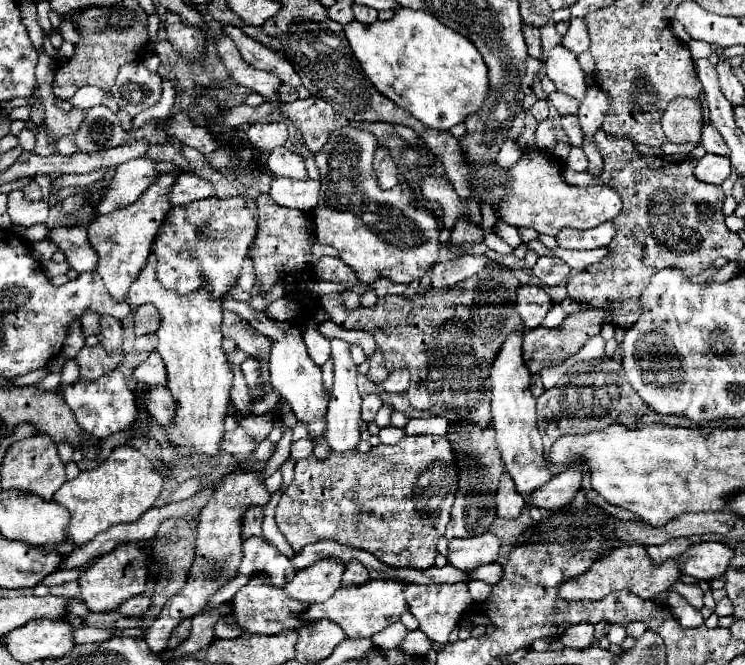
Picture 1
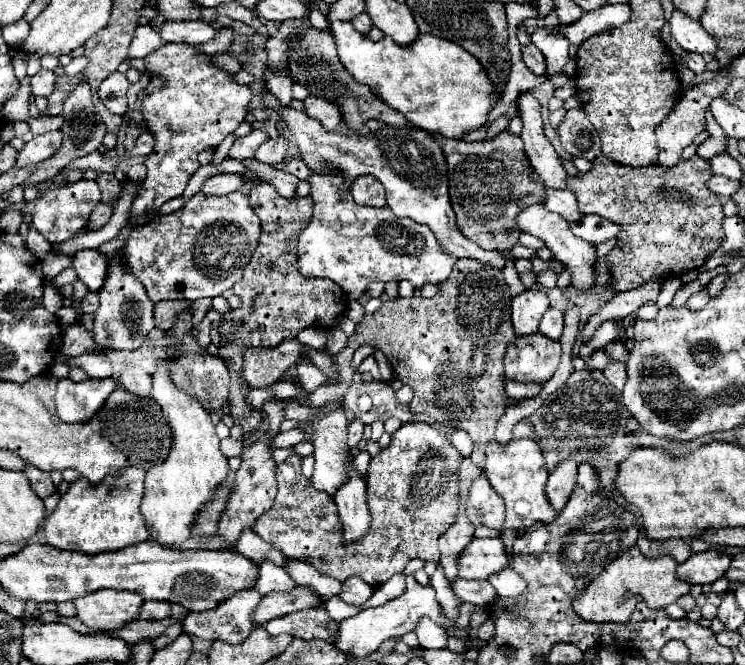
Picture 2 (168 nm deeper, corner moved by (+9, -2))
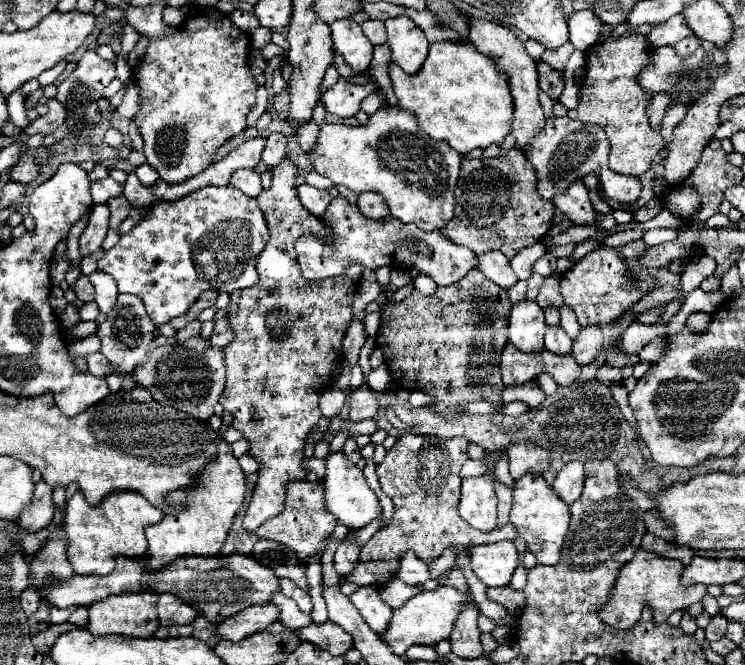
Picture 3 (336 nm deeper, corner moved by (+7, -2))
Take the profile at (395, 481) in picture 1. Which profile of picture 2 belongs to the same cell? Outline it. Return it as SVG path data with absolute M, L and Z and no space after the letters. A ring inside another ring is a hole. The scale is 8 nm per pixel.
M422 422L404 424L398 432L392 434L392 444L384 448L380 456L372 458L368 468L368 504L372 508L372 528L368 530L368 536L360 540L360 544L350 544L348 548L344 548L344 544L340 544L340 516L336 516L334 500L330 496L324 496L324 492L316 490L312 482L304 478L300 468L300 456L290 454L276 470L276 500L272 508L256 520L252 530L272 546L280 548L288 558L308 562L324 576L332 576L340 582L352 576L360 576L366 584L380 586L386 580L390 580L392 574L402 572L412 558L420 558L426 562L440 560L440 550L436 542L456 522L460 462L462 454L450 444L444 432Z

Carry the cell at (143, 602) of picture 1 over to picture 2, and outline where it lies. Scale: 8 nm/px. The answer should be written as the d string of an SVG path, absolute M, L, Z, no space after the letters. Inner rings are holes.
M144 602L144 608L140 612L140 618L142 620L162 620L162 618L168 618L170 616L170 602Z

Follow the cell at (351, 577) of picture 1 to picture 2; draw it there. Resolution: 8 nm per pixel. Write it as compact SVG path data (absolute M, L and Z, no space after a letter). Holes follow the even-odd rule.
M348 580L342 584L342 592L340 592L340 598L348 604L354 604L354 606L360 606L364 604L370 596L374 594L374 588L370 584L364 584L364 580Z

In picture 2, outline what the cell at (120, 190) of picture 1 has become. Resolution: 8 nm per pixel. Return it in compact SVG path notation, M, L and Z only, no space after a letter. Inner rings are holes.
M98 204L94 210L92 210L92 214L90 214L90 218L88 218L88 224L86 224L86 230L98 230L98 228L102 228L108 220L110 220L110 216L112 216L112 208L108 206L108 204Z

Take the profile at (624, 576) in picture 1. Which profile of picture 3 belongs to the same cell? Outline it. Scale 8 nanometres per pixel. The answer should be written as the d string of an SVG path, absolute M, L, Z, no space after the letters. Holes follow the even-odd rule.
M640 550L630 562L626 562L620 568L618 580L610 592L610 600L602 604L602 610L598 610L598 616L604 620L604 624L618 628L618 630L630 630L634 622L642 616L642 606L650 604L654 608L654 622L664 622L674 610L684 610L692 606L694 602L700 602L706 594L706 586L682 586L680 574L682 574L682 562L660 558L656 554Z

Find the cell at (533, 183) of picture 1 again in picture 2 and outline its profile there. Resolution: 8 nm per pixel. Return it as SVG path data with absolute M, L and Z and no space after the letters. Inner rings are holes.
M540 204L538 206L528 206L524 212L520 212L518 226L520 226L520 230L524 230L532 236L538 236L546 242L546 246L554 252L556 260L560 260L570 270L570 286L572 288L576 288L578 292L584 292L584 290L590 290L596 284L596 280L594 280L594 270L596 270L596 260L598 260L596 246L580 240L578 236L574 236L570 232L568 222L562 216L550 212L546 206L540 206Z

